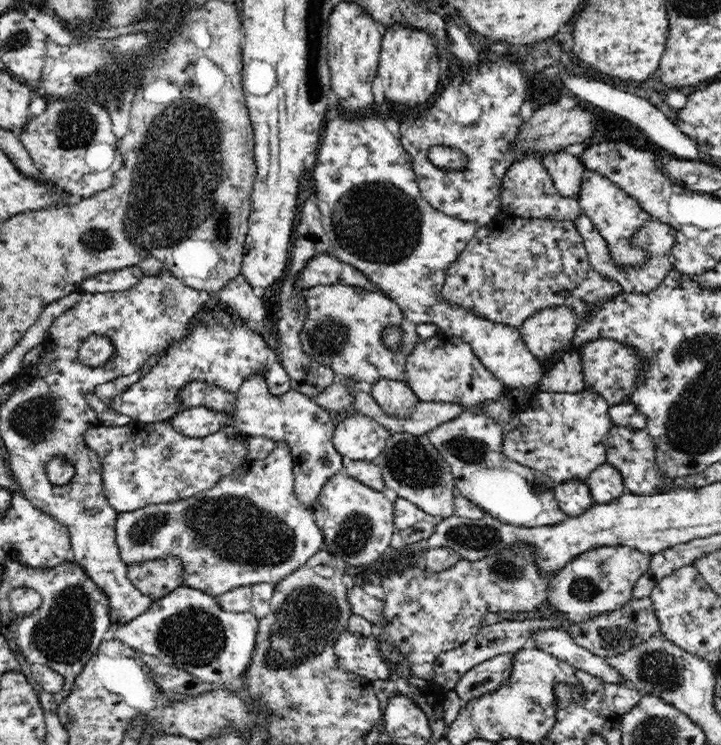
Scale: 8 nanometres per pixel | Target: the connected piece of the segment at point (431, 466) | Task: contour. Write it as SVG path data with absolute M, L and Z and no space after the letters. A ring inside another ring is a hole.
M407 432L389 436L385 449L380 456L374 458L373 463L380 467L385 486L392 488L400 498L409 500L430 516L442 516L445 519L455 514L455 478L450 465L438 449L436 452L426 452L424 446L418 442L418 436Z

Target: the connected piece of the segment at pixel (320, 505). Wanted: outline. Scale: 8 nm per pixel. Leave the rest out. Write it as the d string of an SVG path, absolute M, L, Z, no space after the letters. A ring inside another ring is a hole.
M338 473L325 482L326 486L322 488L320 496L314 502L310 509L313 511L314 520L325 533L325 544L332 551L332 557L339 559L343 566L360 567L370 565L378 561L390 546L392 534L398 531L395 528L394 519L396 515L393 512L393 502L386 498L380 489L374 489L365 482L356 480L348 474Z

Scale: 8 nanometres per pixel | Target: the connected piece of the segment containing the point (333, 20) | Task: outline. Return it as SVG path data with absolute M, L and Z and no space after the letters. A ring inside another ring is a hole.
M339 2L329 18L327 59L331 71L331 86L340 106L348 112L364 112L372 106L372 81L378 76L379 56L386 29L379 26L359 6Z

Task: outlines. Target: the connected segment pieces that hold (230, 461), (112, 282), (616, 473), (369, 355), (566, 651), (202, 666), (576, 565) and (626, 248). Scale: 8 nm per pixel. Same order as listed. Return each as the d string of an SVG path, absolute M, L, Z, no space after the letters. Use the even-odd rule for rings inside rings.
M170 419L157 423L132 422L124 426L94 426L83 433L82 440L87 448L97 454L102 463L101 479L110 506L117 511L130 512L159 502L184 500L209 488L222 476L239 471L249 461L246 449L247 435L236 427L222 427L221 430L205 437L189 437L172 429Z
M138 265L126 267L120 270L111 270L100 275L91 276L81 282L79 291L86 293L110 292L116 289L128 289L145 274Z
M608 461L598 465L584 482L589 485L593 501L598 504L608 504L626 493L620 469Z
M328 284L301 290L307 304L307 315L299 332L304 352L310 361L332 368L338 377L345 377L365 389L380 377L406 381L406 361L421 339L414 322L404 317L402 309L382 292L372 292L353 285ZM386 328L399 328L403 336L395 352L384 346L382 334Z
M536 630L529 645L553 654L558 660L587 672L604 683L622 683L623 686L628 684L625 677L610 666L604 657L596 656L583 646L578 646L563 630Z
M180 587L164 599L150 603L146 612L135 617L127 624L120 625L110 633L110 637L122 641L135 651L155 656L166 664L190 672L200 680L217 688L223 688L228 693L246 693L246 670L253 660L253 652L257 643L259 628L258 618L251 611L228 612L217 602L217 598L196 588Z
M601 545L590 549L589 552L580 553L578 557L568 562L561 572L557 572L557 578L551 583L550 609L564 612L564 615L570 619L568 624L572 626L590 621L604 612L614 612L614 610L624 608L633 600L634 586L648 570L652 557L651 553L642 553L626 545Z
M585 170L582 175L580 198L577 200L581 209L590 221L594 222L594 227L600 233L600 237L608 240L610 253L616 263L620 265L637 265L643 258L642 250L631 246L631 236L638 230L646 220L652 220L637 200L630 196L624 189L614 184L609 177L602 176L601 173L593 170Z

